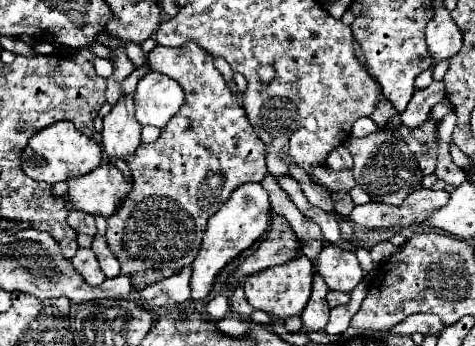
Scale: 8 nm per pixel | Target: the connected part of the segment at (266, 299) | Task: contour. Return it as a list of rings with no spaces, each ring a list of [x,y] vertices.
[[[299,255],[299,257],[291,259],[289,263],[275,265],[267,271],[249,275],[243,289],[245,289],[247,301],[253,309],[269,313],[271,317],[275,317],[275,321],[285,321],[293,315],[297,315],[297,317],[301,315],[301,311],[307,305],[307,299],[311,295],[311,283],[313,283],[313,265],[305,255]]]

